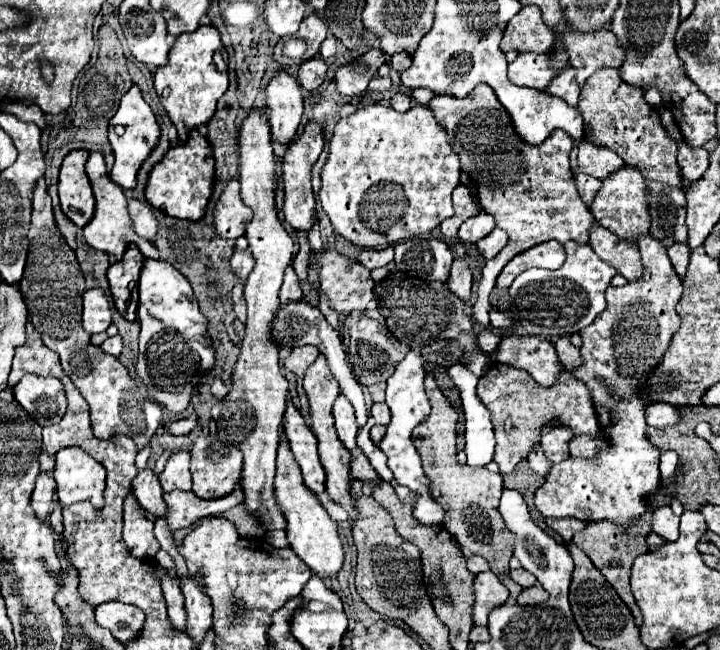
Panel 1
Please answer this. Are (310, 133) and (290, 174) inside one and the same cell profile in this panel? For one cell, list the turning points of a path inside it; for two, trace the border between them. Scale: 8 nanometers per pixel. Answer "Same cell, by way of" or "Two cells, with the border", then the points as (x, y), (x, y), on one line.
Same cell, by way of (298, 158)

